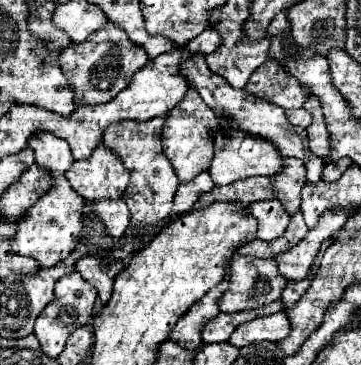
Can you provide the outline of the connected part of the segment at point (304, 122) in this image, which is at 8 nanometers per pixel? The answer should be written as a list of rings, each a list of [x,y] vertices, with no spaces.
[[[298,108],[298,110],[286,110],[286,118],[288,118],[288,122],[292,126],[302,126],[302,128],[310,126],[310,122],[312,122],[312,116],[306,110],[302,110],[302,108]]]

